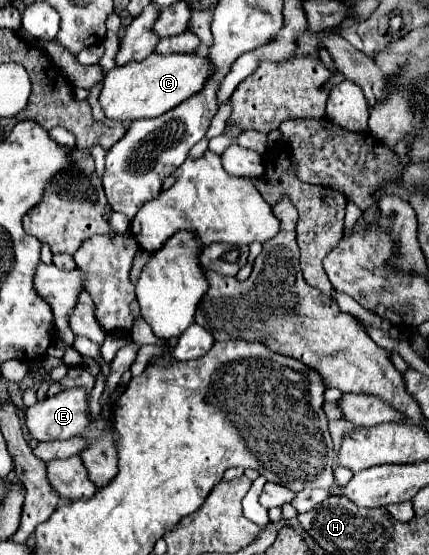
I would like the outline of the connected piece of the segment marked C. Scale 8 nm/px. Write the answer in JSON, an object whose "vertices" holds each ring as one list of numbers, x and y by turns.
{"vertices":[[151,53,143,61,131,61,129,65,113,67,105,79,103,89,99,93,99,105,109,119,117,121,135,121,145,117,159,117,185,101,187,97,195,95,209,77,209,63,193,55,157,55]]}

